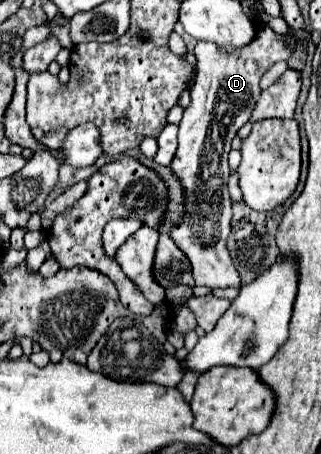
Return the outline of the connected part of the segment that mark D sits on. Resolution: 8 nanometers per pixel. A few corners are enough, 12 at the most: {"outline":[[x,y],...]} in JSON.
{"outline":[[198,42],[170,168],[186,218],[170,230],[196,286],[240,288],[226,250],[228,152],[260,78],[296,48]]}

